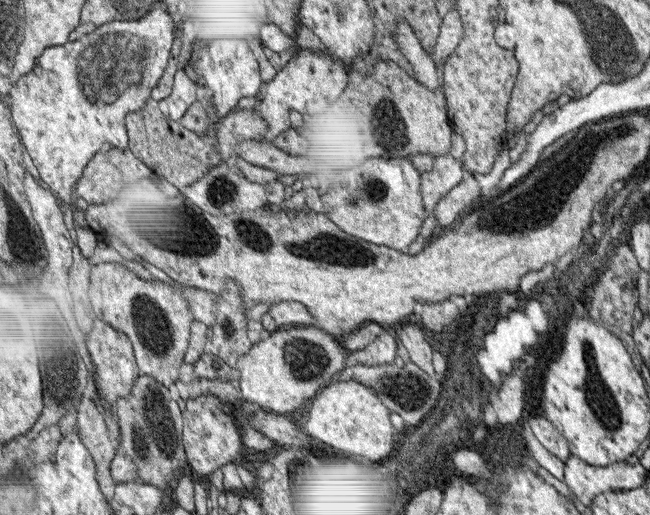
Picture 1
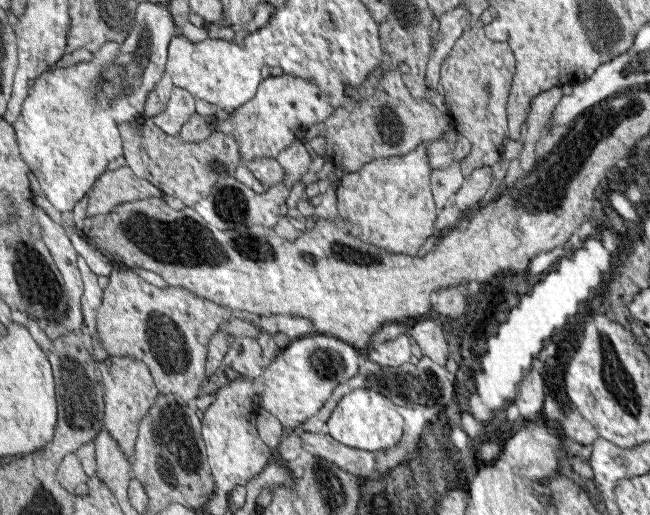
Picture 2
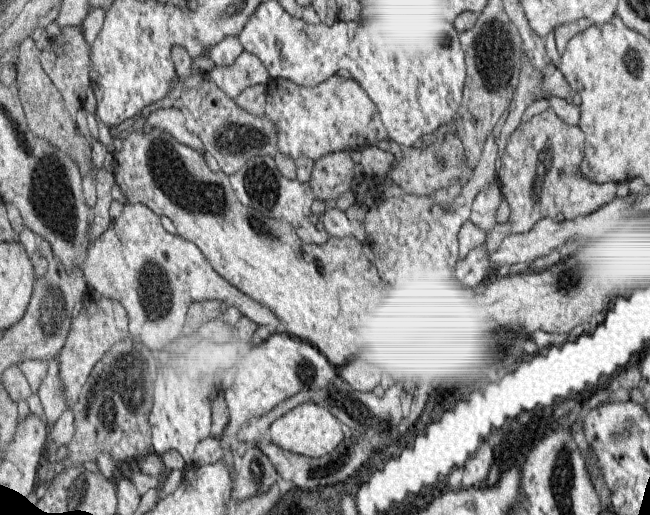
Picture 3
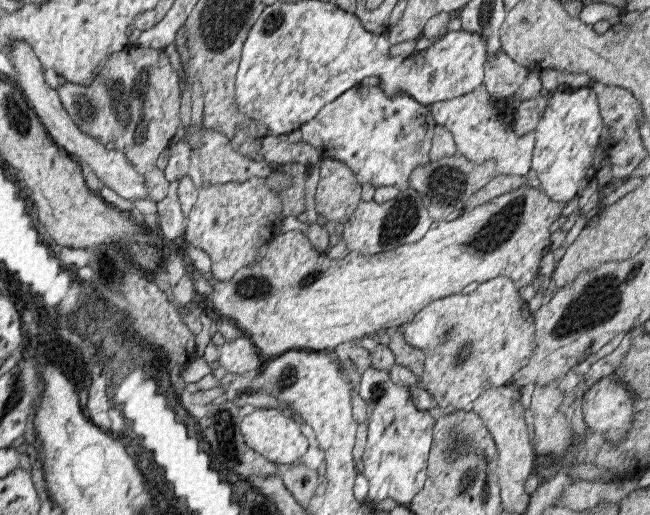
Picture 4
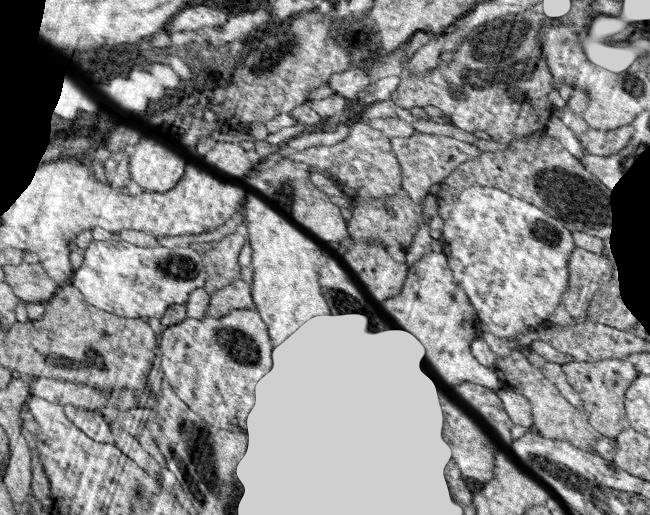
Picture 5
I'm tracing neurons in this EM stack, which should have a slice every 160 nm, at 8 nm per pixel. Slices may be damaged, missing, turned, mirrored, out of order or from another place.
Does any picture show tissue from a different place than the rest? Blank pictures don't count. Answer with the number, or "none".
none

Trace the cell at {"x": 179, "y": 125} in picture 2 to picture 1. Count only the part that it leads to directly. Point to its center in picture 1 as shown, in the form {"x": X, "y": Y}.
{"x": 184, "y": 96}

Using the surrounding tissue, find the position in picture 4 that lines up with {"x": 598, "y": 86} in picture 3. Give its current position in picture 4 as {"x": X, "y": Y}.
{"x": 128, "y": 1}

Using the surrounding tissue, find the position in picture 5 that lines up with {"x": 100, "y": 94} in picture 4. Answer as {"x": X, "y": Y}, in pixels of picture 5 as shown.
{"x": 513, "y": 70}

